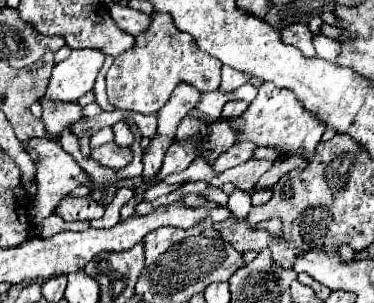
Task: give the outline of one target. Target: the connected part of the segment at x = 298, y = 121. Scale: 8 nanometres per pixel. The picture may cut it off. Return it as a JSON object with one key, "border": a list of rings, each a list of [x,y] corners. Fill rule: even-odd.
{"border":[[[264,82],[260,86],[258,96],[252,100],[248,110],[240,118],[234,118],[230,126],[232,130],[236,130],[236,142],[252,140],[258,146],[284,148],[286,154],[298,154],[300,148],[312,154],[324,134],[324,122],[320,122],[314,112],[306,110],[292,90],[276,88],[270,82]]]}

